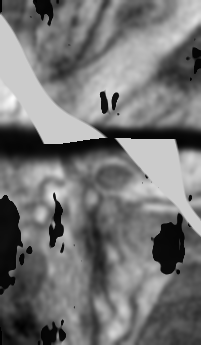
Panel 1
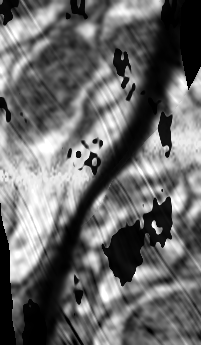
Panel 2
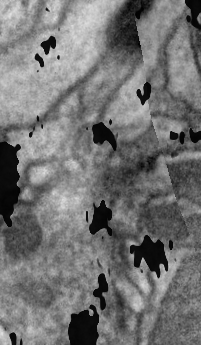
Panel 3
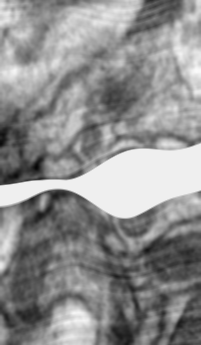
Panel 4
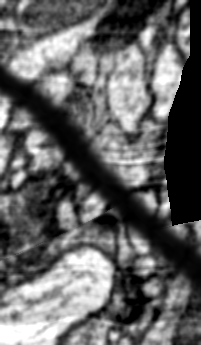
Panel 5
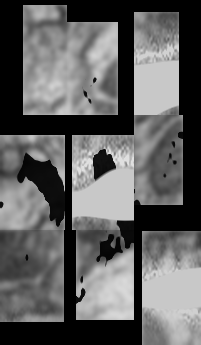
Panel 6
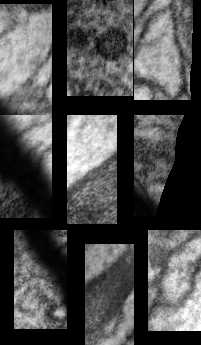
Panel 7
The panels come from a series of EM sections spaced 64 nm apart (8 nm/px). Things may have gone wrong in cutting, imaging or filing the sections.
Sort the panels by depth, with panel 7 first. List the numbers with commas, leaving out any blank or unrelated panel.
7, 3, 1, 4, 5, 2, 6

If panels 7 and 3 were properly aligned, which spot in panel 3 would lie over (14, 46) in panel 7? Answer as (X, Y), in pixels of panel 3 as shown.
(125, 99)

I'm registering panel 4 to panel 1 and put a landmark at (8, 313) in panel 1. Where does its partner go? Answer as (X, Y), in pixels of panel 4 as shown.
(14, 308)

